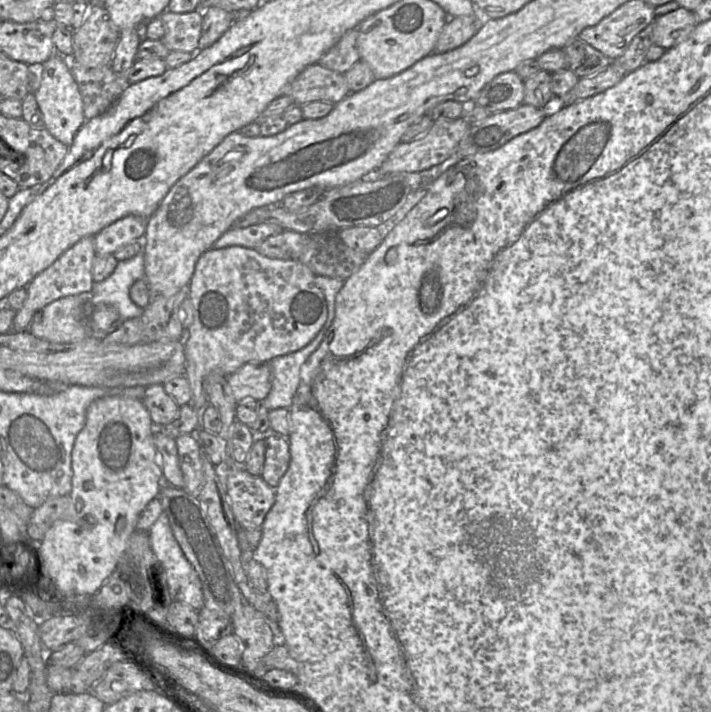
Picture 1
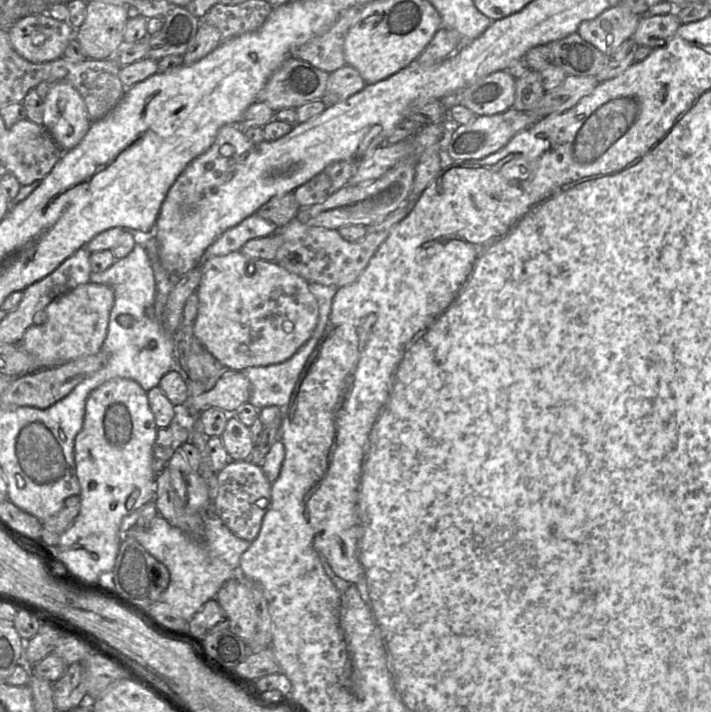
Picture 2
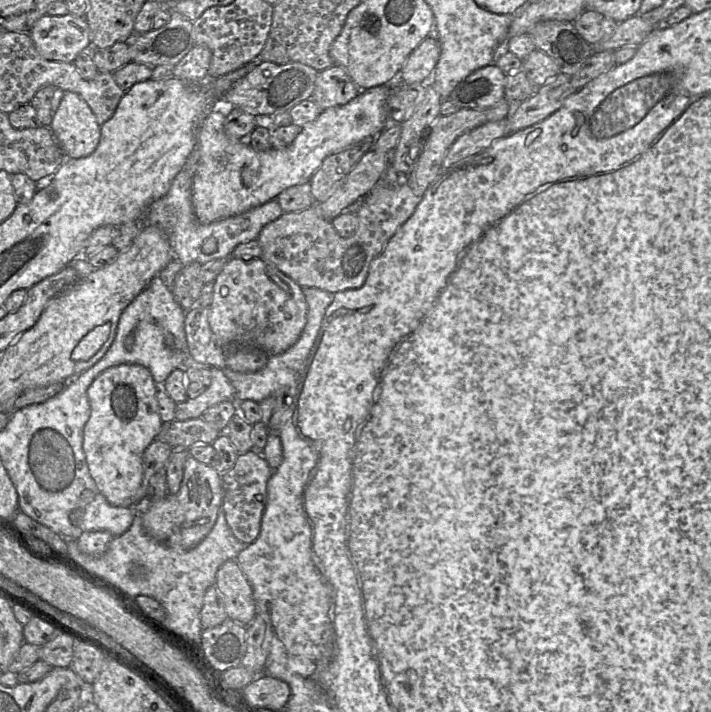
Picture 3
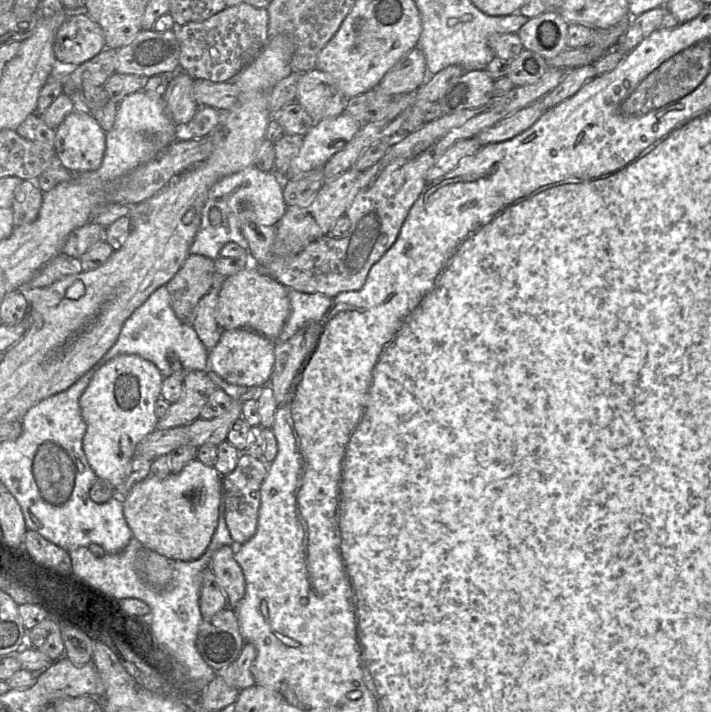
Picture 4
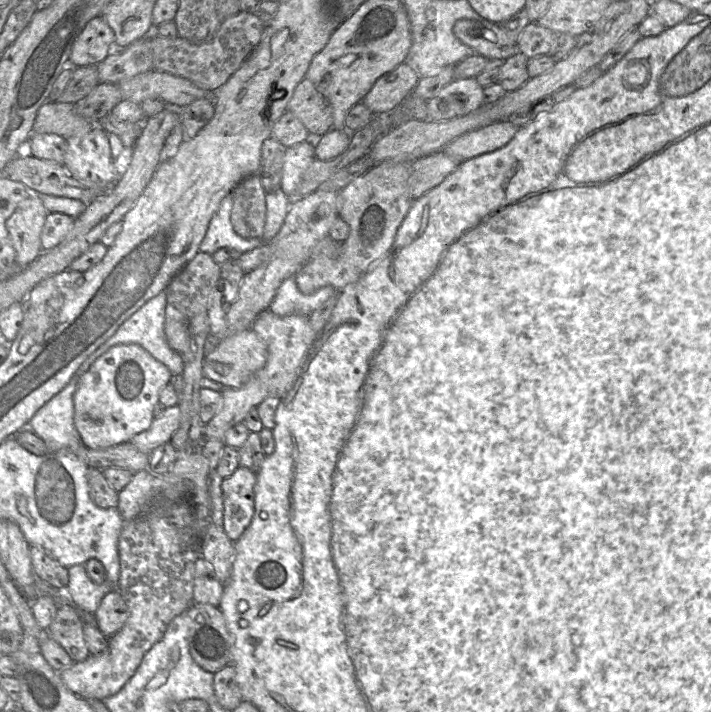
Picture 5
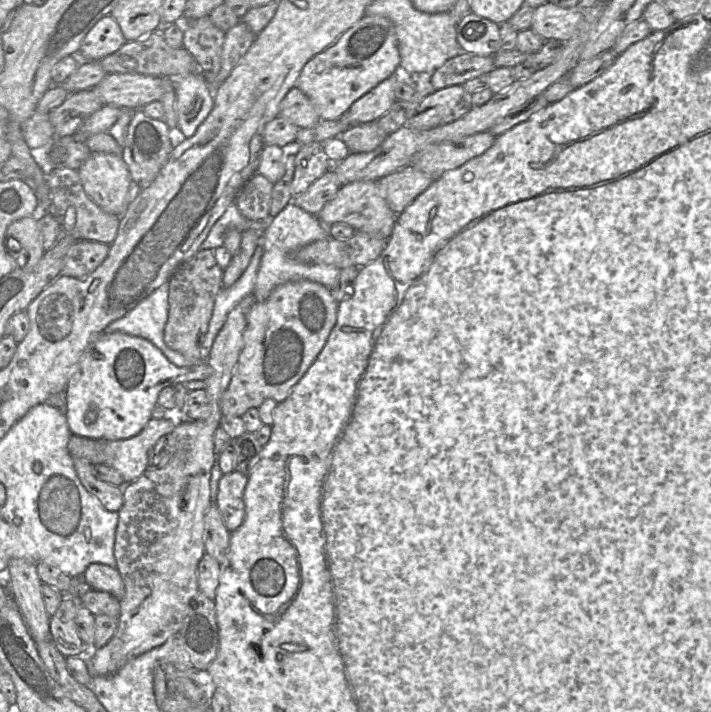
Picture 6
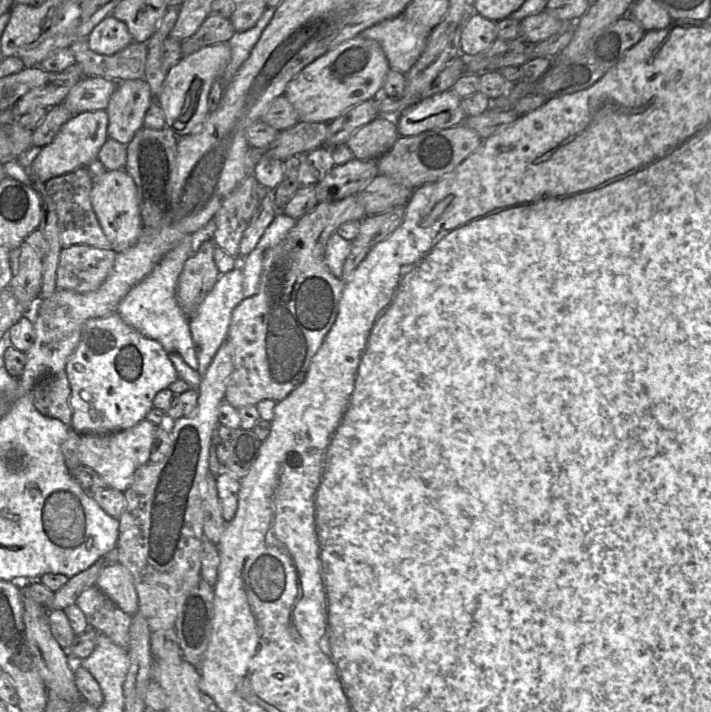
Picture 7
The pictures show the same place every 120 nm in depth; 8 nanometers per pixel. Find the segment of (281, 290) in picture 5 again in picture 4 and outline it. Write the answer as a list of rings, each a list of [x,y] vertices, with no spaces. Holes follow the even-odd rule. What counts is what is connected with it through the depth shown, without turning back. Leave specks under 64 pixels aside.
[[[288,289],[290,313],[277,342],[290,339],[307,321],[320,322],[328,311],[332,299],[322,293],[304,293]]]

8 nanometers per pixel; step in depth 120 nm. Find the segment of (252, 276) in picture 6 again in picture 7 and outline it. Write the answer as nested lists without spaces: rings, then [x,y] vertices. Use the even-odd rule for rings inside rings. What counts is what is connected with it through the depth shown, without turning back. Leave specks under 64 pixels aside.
[[[237,266],[228,273],[221,274],[212,288],[198,307],[196,313],[189,320],[190,332],[194,344],[194,351],[198,361],[197,372],[202,377],[219,347],[227,339],[232,312],[244,300],[242,268]]]

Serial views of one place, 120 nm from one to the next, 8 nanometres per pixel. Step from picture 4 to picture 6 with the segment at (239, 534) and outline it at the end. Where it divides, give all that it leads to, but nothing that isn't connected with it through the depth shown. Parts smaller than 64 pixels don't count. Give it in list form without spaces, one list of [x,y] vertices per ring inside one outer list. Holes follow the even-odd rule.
[[[238,471],[222,475],[219,481],[216,505],[229,532],[234,532],[244,521],[243,495],[247,482],[248,476]]]

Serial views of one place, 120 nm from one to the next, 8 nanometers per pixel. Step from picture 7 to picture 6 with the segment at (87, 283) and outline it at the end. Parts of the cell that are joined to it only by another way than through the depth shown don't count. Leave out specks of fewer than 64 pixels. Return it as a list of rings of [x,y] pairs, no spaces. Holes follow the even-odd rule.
[[[78,240],[68,250],[61,276],[83,279],[107,258],[110,246],[96,241]]]

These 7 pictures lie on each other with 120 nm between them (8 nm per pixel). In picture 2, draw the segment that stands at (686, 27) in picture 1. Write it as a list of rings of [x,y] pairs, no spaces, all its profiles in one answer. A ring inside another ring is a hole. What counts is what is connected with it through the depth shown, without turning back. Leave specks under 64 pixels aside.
[[[677,13],[640,17],[632,38],[639,46],[653,48],[664,46],[681,26]]]

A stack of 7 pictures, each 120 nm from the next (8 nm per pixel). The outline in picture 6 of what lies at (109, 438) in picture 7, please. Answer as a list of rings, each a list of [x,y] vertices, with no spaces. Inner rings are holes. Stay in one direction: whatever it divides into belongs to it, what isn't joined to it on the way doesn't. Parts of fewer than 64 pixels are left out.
[[[166,409],[162,419],[151,418],[134,437],[114,441],[97,440],[103,444],[103,448],[93,463],[112,467],[126,484],[131,483],[148,469],[149,456],[158,439],[170,434],[180,422],[171,410]]]

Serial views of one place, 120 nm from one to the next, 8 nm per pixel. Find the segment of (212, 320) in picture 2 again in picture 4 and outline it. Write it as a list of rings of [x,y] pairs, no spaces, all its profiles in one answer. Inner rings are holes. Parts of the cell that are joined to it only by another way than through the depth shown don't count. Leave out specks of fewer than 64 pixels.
[[[254,264],[226,277],[219,288],[216,321],[223,331],[249,329],[277,340],[289,313],[288,288]]]

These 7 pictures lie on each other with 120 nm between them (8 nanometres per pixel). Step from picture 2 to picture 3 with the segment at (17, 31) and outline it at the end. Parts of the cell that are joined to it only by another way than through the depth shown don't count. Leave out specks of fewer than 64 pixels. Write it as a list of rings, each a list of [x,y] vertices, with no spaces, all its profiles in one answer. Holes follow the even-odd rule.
[[[69,13],[42,16],[29,34],[39,54],[50,61],[73,63],[83,49],[92,48],[85,17]]]

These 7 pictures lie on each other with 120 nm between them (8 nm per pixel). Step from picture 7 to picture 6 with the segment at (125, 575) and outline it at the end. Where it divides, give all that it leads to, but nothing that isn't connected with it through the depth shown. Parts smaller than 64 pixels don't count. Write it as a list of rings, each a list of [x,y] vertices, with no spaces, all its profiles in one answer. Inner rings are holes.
[[[92,563],[86,568],[82,578],[87,588],[108,592],[119,601],[125,594],[125,585],[117,568]]]

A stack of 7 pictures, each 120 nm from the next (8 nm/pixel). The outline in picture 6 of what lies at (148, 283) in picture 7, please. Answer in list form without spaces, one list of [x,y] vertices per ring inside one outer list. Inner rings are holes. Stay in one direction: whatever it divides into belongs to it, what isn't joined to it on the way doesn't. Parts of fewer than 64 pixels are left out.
[[[165,282],[125,316],[109,324],[104,333],[122,332],[146,339],[175,366],[192,366],[182,354],[168,348],[164,342],[163,332],[169,312],[168,292],[169,282]]]

